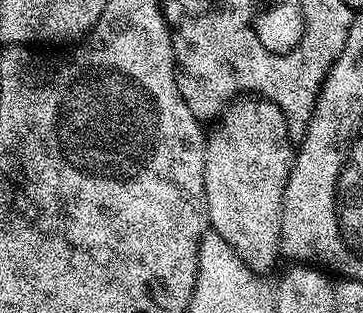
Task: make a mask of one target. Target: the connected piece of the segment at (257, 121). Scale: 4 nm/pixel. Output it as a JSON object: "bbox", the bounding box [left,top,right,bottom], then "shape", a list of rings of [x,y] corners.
{"bbox":[205,98,296,274],"shape":[[[240,98],[231,101],[223,115],[219,117],[215,128],[210,129],[207,141],[207,157],[205,158],[205,198],[207,199],[207,219],[209,221],[210,231],[221,234],[229,246],[245,261],[248,268],[256,274],[267,274],[267,271],[275,264],[275,259],[280,259],[281,249],[279,240],[281,239],[281,214],[283,213],[283,199],[285,198],[285,186],[289,182],[291,168],[295,165],[296,149],[293,147],[293,138],[287,133],[287,123],[285,114],[274,104],[262,98]]]}

